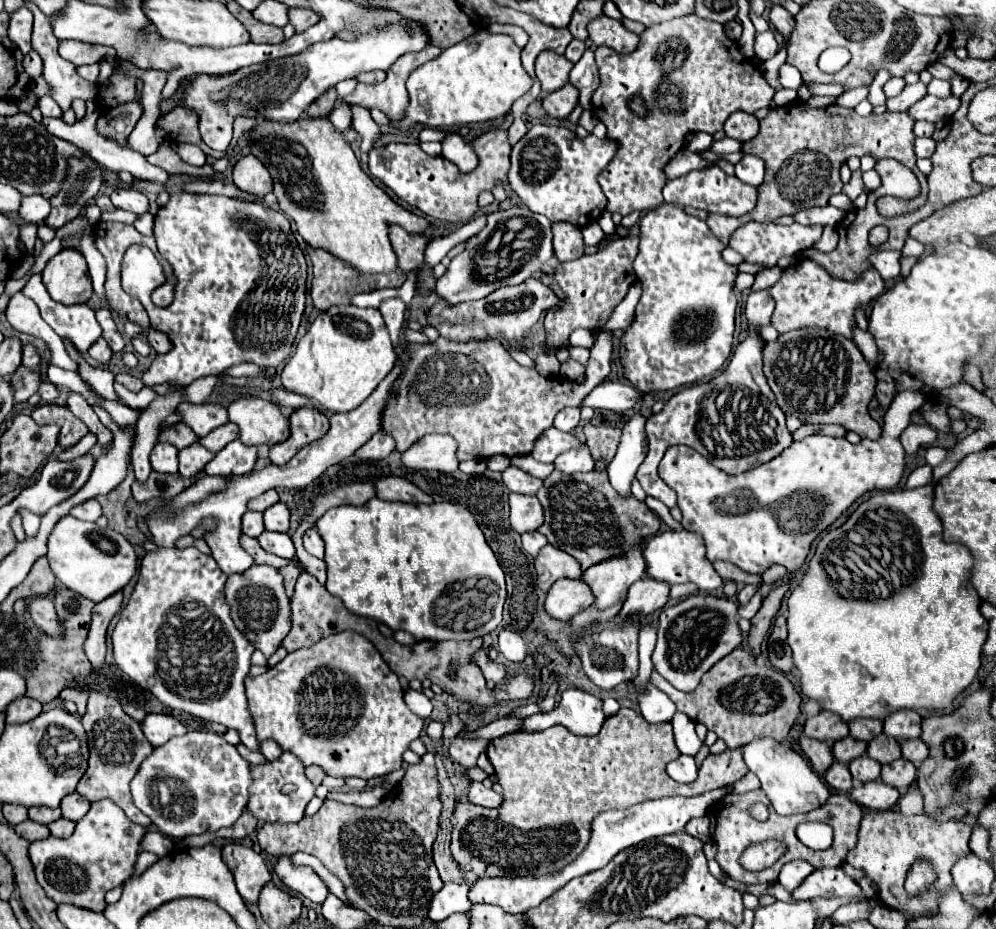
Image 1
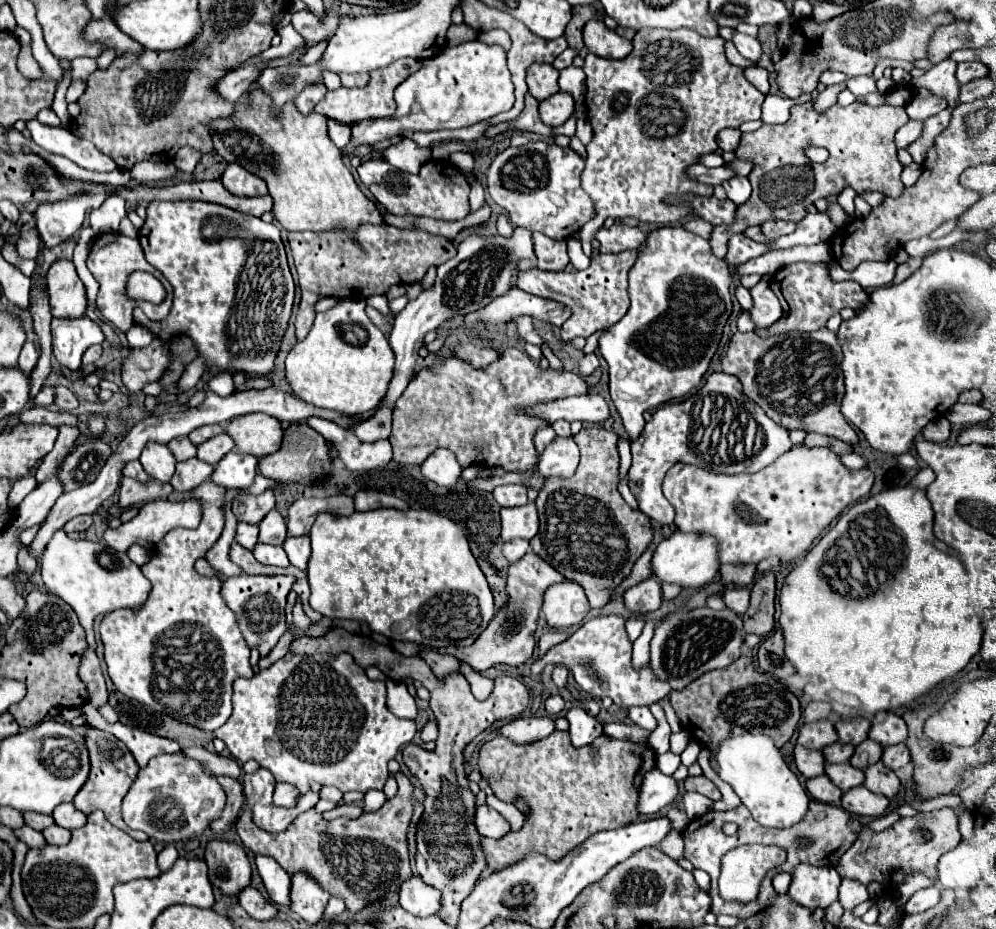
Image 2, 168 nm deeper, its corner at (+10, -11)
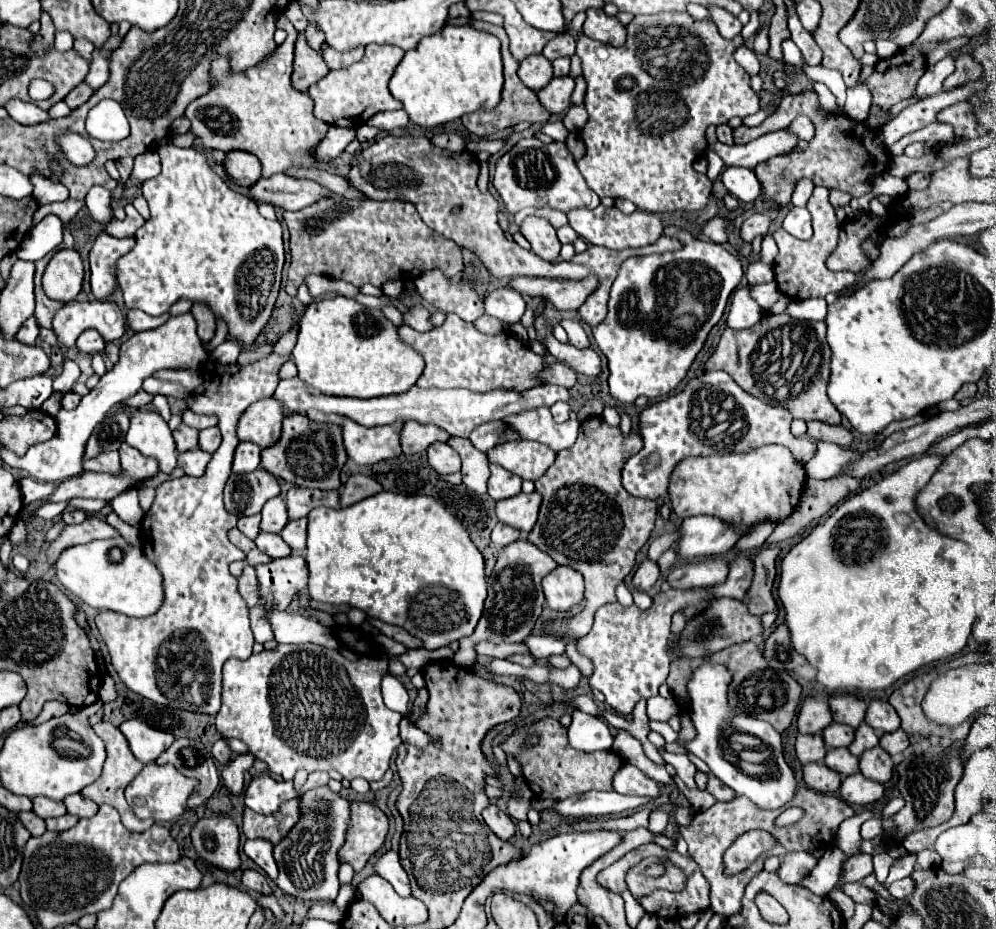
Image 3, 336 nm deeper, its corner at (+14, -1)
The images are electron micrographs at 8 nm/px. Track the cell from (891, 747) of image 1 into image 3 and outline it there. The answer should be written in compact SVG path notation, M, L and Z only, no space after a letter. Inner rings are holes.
M863 722L863 724L855 730L855 740L853 740L853 744L849 746L849 752L851 752L853 756L861 756L865 750L869 750L869 748L873 748L873 746L877 746L877 744L879 744L877 732Z

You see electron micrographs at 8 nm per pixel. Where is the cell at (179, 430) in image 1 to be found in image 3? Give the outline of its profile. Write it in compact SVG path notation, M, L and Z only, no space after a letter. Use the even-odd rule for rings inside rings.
M181 424L175 432L173 432L173 438L175 438L175 444L177 444L177 452L187 452L187 450L193 450L197 448L197 430Z

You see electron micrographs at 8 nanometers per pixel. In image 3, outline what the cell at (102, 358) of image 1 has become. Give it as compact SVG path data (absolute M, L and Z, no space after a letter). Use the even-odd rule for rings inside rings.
M85 330L85 334L77 338L77 348L85 354L97 354L103 352L105 340L101 338L101 334L97 334L97 330Z

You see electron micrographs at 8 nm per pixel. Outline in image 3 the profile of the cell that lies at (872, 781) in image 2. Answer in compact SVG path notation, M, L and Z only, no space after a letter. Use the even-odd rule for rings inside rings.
M875 746L871 750L865 750L859 764L861 764L861 774L869 780L879 782L879 784L885 784L893 774L891 756L879 746Z

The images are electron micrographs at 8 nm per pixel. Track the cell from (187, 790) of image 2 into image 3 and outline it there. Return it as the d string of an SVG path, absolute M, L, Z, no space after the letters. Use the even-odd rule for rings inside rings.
M149 762L143 770L129 782L125 788L125 798L137 818L153 818L155 822L171 822L181 818L187 812L187 800L197 790L197 782L193 778L183 778L183 774L175 766L157 766L157 762Z

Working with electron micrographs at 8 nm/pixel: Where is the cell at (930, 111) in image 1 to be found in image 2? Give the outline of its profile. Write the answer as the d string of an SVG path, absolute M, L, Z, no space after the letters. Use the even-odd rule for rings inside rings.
M927 96L927 98L915 98L909 106L907 106L907 114L913 120L927 120L931 116L935 116L937 112L941 112L943 108L947 108L947 100L941 96Z

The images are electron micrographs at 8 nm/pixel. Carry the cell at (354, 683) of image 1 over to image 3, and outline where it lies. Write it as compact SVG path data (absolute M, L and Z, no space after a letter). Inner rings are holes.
M279 644L273 650L263 650L259 654L251 654L247 660L229 658L225 662L225 666L223 666L223 704L221 704L221 710L217 714L215 726L217 726L217 730L225 738L239 738L241 742L245 742L247 748L249 748L249 752L257 760L263 760L273 774L283 776L283 780L293 780L295 772L301 770L301 768L307 770L307 772L317 772L317 770L329 772L329 770L337 770L347 780L353 780L353 778L359 778L359 776L365 778L365 780L369 780L369 782L381 780L383 774L389 768L391 754L401 744L399 722L403 718L401 714L389 710L383 704L383 698L381 698L381 674L387 670L387 662L389 660L385 656L383 658L361 658L357 662L351 662L345 656L341 656L339 650L329 650L329 648L323 648L323 646L317 646L317 644Z

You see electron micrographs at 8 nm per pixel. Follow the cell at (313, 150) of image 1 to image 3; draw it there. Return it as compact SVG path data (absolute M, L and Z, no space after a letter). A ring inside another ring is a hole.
M283 14L277 17L276 27L287 32L287 40L277 48L275 56L267 64L253 66L239 74L229 70L225 58L217 58L211 64L211 76L215 78L213 88L205 96L193 100L185 110L185 116L191 122L189 132L201 138L205 148L217 148L223 152L243 150L255 154L263 167L263 178L287 172L289 168L335 170L331 160L315 158L313 154L313 150L321 144L321 138L325 138L329 126L313 118L313 100L309 94L297 92L291 86L297 31Z

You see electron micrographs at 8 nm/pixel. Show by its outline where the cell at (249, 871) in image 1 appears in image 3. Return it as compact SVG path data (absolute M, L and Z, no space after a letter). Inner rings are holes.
M225 816L201 818L191 832L191 842L199 858L227 872L233 872L241 866L239 840L237 824Z

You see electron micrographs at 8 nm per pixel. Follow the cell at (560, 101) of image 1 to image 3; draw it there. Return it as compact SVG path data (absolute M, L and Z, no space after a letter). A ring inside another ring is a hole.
M561 76L561 78L553 78L545 88L541 88L537 96L545 110L549 110L551 114L561 114L571 106L569 98L573 88L575 82L569 76Z

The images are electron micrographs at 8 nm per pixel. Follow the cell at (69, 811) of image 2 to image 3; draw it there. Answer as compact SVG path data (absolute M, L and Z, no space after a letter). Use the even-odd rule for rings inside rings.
M73 794L69 798L63 800L65 802L65 808L69 814L77 816L77 818L89 818L89 816L95 816L99 806L93 802L93 800L87 800L83 798L81 794Z

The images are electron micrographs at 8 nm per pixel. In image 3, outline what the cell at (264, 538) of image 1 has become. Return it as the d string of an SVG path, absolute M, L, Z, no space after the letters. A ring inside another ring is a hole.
M259 532L259 536L255 538L255 544L263 554L269 554L271 558L285 558L291 554L291 548L283 542L283 538L279 534Z

